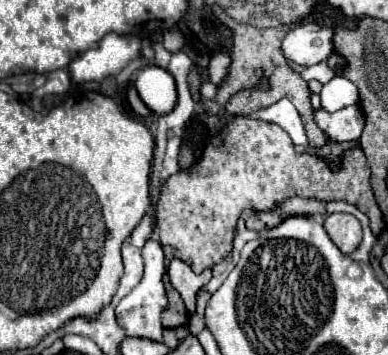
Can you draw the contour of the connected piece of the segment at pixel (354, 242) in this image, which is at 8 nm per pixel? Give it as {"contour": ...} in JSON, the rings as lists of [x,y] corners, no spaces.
{"contour":[[[343,212],[329,214],[325,218],[325,230],[327,230],[329,238],[333,240],[333,244],[343,254],[353,252],[359,246],[361,236],[363,236],[359,220],[353,214],[343,214]]]}

